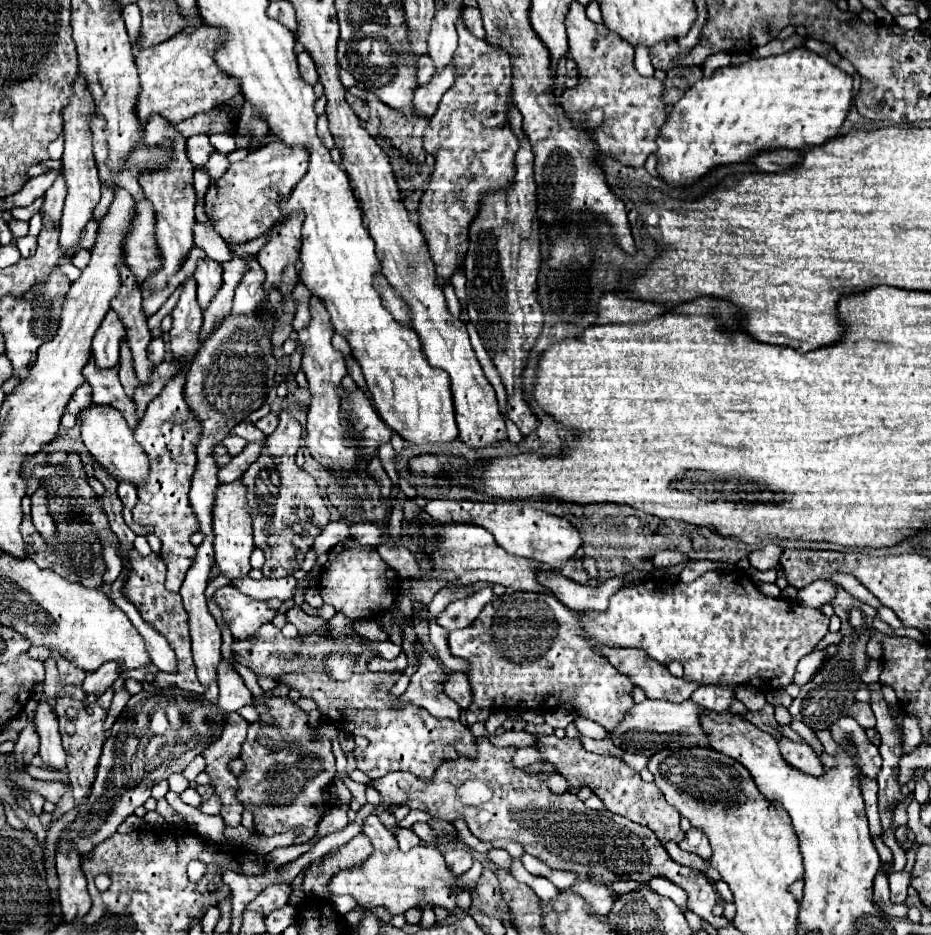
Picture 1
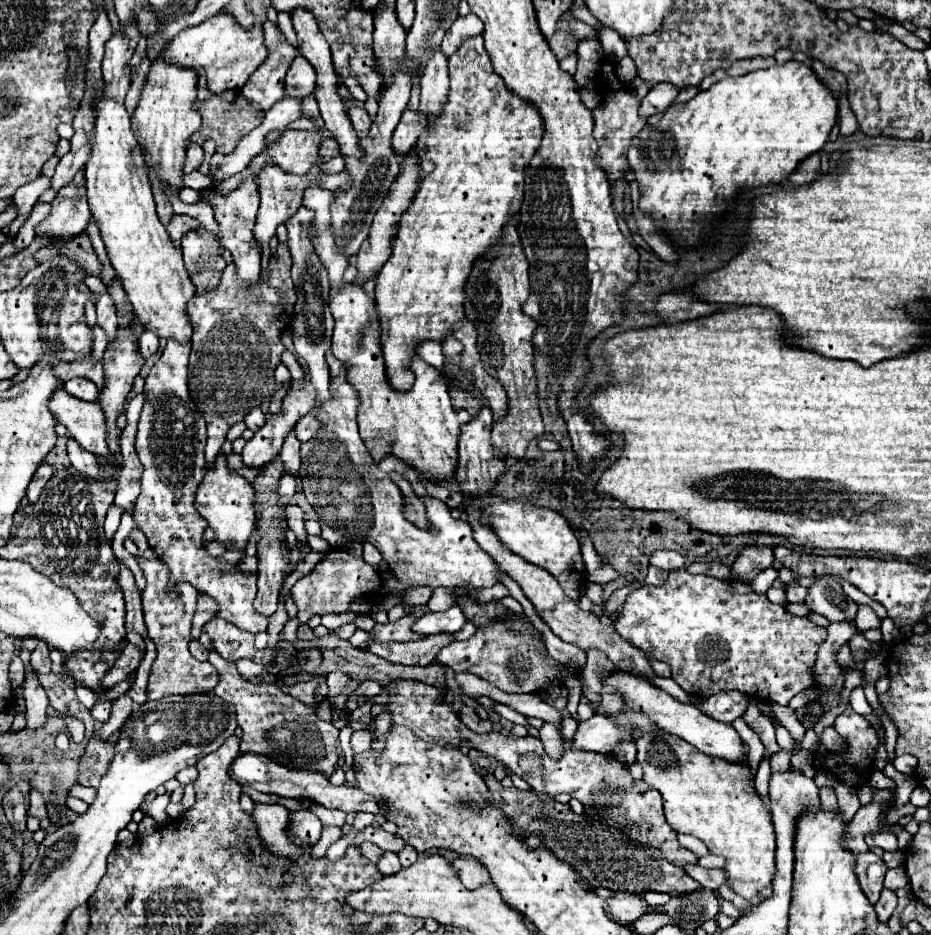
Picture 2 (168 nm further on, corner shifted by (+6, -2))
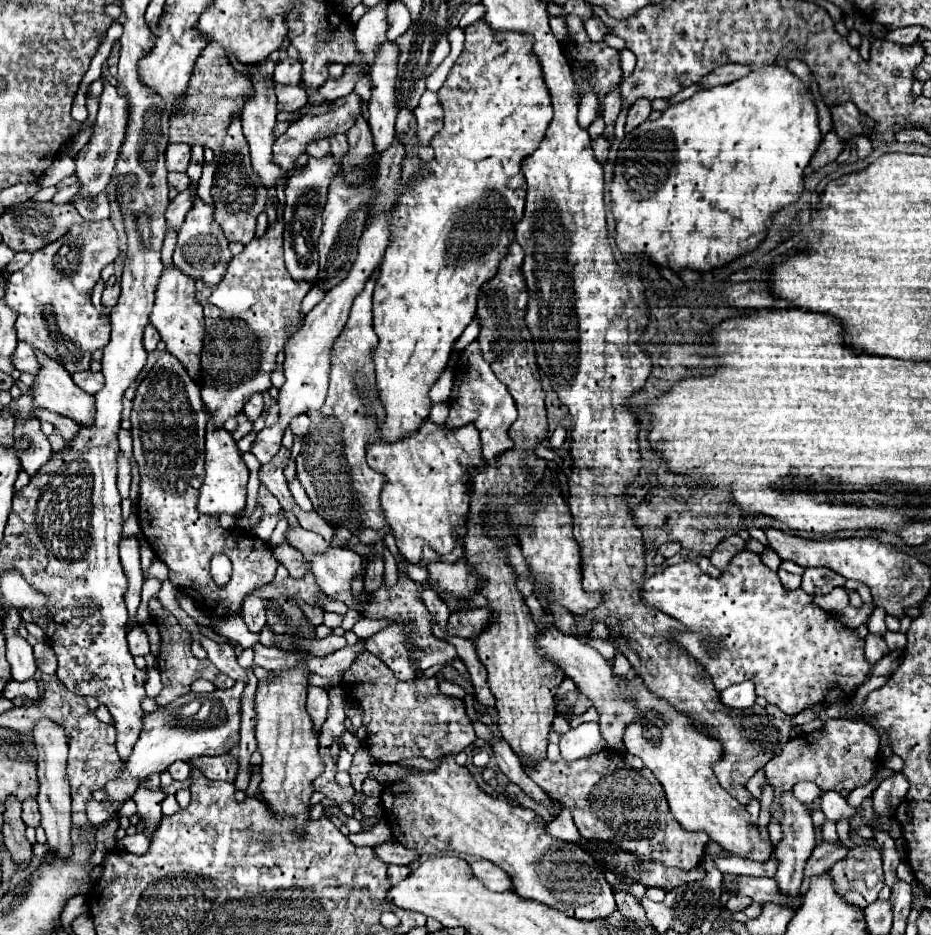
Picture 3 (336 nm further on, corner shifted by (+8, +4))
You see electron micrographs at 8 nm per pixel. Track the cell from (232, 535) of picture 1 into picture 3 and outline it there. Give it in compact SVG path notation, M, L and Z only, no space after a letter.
M207 428L207 450L205 450L205 454L207 454L205 456L205 478L201 484L197 510L201 514L209 514L209 516L231 514L237 518L245 508L247 478L249 478L249 470L247 470L245 462L241 460L241 452L225 428L221 428L221 432L213 432L213 428Z

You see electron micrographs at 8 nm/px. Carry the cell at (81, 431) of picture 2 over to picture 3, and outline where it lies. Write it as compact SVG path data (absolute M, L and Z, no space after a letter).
M37 352L41 370L33 382L35 404L75 420L79 426L91 426L95 416L95 398L73 384L71 374L57 360Z

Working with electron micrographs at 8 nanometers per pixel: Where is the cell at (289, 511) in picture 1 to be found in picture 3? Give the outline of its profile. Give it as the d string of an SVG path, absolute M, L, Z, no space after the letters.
M247 596L245 598L241 614L243 614L243 620L251 632L259 632L265 628L265 622L267 622L265 606L267 606L267 600L261 596Z

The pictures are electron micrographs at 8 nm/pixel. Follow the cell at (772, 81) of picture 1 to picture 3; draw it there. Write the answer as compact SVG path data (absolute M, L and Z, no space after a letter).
M769 64L769 66L763 66L761 70L751 72L749 76L745 76L741 80L731 82L731 84L699 90L691 98L669 106L661 114L659 120L653 120L653 122L647 120L647 122L639 124L635 130L625 134L625 140L619 146L619 154L617 154L617 162L615 162L615 180L611 186L613 216L617 220L617 230L615 230L617 246L621 248L623 254L645 256L651 262L669 266L675 272L679 272L683 268L705 272L711 268L719 268L719 266L731 262L733 258L755 250L761 244L761 240L765 238L765 232L771 224L771 216L779 208L783 208L791 202L797 202L797 198L803 190L803 172L805 172L803 168L809 164L821 138L823 136L819 130L819 114L817 114L817 106L813 102L813 96L809 94L807 86L785 66Z

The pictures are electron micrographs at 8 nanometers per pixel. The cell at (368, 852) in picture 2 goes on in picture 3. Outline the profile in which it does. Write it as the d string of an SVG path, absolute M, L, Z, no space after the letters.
M383 842L373 850L379 856L379 860L383 860L385 864L409 864L411 860L419 858L417 852L407 850L403 844L397 844L397 842Z

